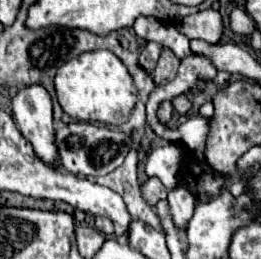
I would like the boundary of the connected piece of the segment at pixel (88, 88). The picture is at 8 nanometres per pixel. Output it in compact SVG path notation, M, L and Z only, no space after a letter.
M109 50L85 52L65 62L55 76L57 100L65 114L83 122L103 122L119 126L129 120L135 106L135 86L125 64Z

